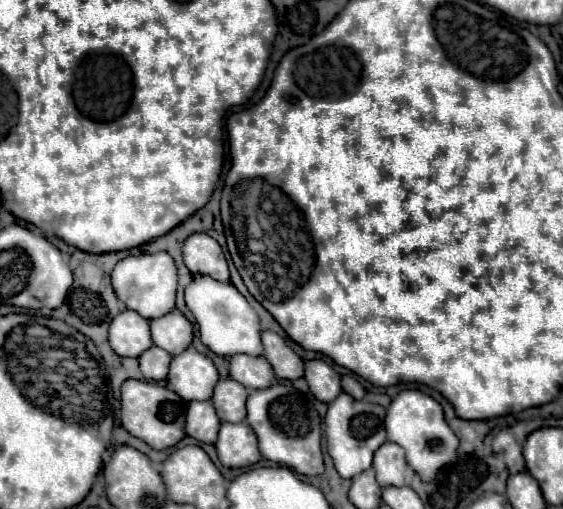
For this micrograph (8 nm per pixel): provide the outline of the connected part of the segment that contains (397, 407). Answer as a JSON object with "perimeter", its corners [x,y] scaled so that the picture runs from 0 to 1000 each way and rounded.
{"perimeter":[[[716,766],[694,786],[684,813],[684,845],[694,868],[719,880],[719,904],[748,943],[769,943],[790,912],[805,912],[805,904],[812,904],[815,864],[798,833],[790,833],[783,794],[744,766]]]}

